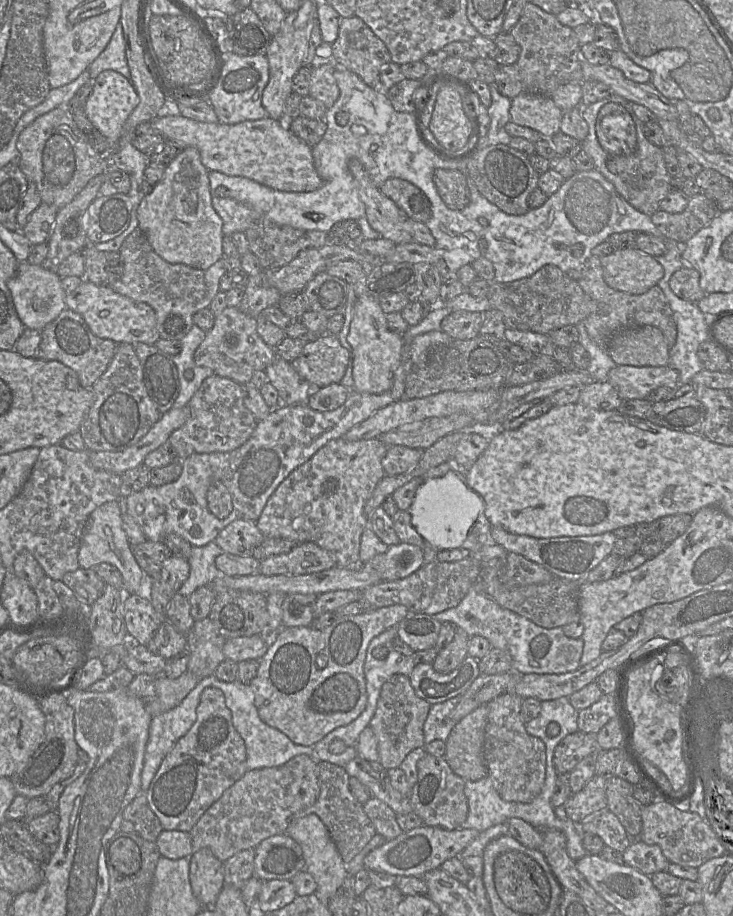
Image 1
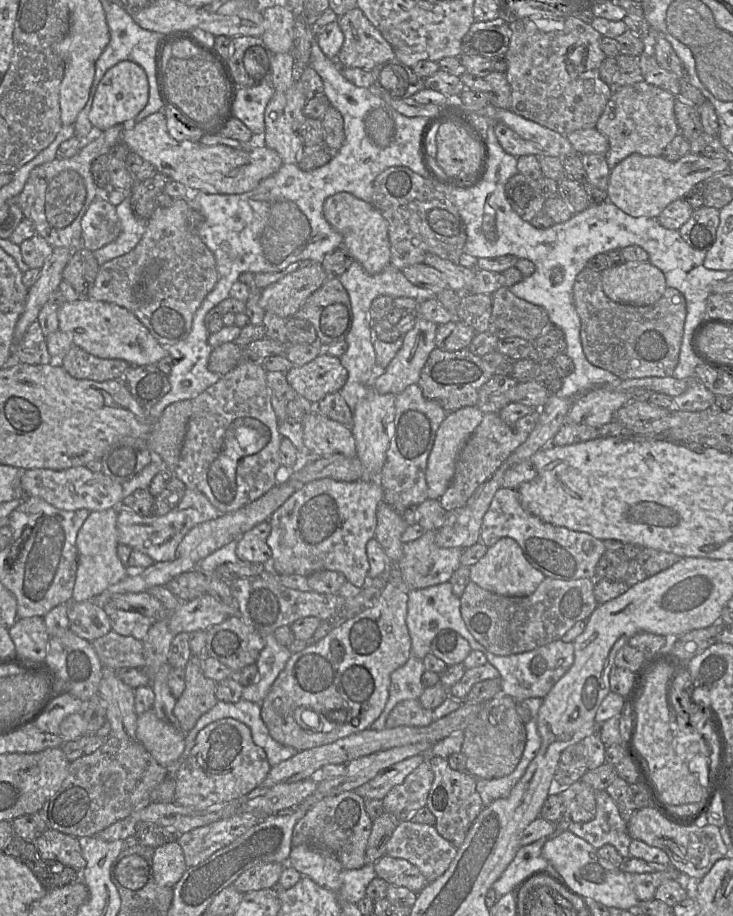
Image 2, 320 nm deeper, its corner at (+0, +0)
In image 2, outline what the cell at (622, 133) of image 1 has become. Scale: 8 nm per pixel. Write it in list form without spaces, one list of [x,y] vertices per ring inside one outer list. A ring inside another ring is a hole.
[[[645,81],[614,88],[595,126],[608,140],[609,150],[605,159],[611,169],[632,154],[662,155],[664,149],[679,133],[674,114],[675,100],[676,96],[672,93]]]

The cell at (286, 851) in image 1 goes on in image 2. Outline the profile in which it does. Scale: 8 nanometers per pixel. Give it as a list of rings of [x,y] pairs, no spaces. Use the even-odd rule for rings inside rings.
[[[261,863],[244,871],[233,883],[233,886],[242,894],[273,888],[280,879],[285,867],[282,863]]]

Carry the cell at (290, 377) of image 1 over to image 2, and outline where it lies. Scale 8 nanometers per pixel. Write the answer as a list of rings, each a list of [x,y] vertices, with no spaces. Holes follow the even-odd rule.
[[[316,406],[304,415],[301,424],[304,445],[312,457],[327,457],[336,453],[349,458],[357,456],[351,428],[322,415]]]

